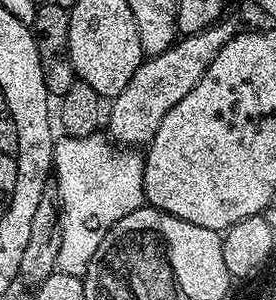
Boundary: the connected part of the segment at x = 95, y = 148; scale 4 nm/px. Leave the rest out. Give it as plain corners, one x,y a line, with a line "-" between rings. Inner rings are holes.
99,133
76,139
63,137
55,144
53,179
57,184
63,224
63,240
61,253
57,253
57,268
70,275
86,275
89,261
93,261
93,253
101,249
101,241
107,231
117,225
121,217
129,217
129,213
144,206
144,156
135,149
115,151
114,146
116,144
110,138

